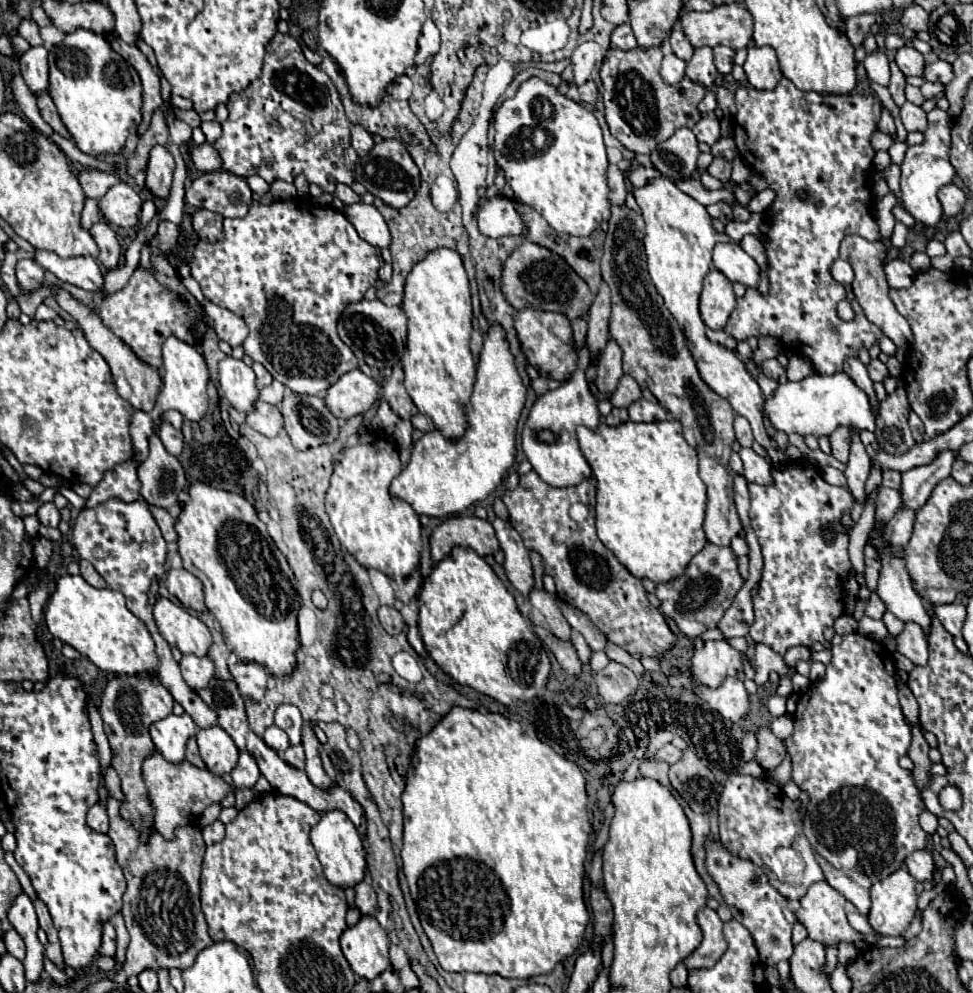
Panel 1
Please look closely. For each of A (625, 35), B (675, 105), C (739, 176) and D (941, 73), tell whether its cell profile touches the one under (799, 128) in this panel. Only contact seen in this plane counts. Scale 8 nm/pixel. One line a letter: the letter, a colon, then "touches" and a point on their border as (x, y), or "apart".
A: apart
B: apart
C: touches (745, 162)
D: apart

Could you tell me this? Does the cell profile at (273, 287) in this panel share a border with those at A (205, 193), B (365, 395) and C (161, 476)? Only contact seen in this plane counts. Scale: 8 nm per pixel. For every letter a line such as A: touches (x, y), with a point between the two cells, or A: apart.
A: touches (243, 215)
B: touches (339, 378)
C: apart

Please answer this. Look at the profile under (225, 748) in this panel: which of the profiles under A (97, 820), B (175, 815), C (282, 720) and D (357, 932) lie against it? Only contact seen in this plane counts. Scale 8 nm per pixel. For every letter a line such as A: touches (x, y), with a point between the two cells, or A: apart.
A: apart
B: touches (213, 773)
C: apart
D: apart

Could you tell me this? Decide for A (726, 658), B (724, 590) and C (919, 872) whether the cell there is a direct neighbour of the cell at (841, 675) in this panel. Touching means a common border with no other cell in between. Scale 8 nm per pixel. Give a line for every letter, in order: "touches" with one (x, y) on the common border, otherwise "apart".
A: apart
B: apart
C: touches (909, 853)

